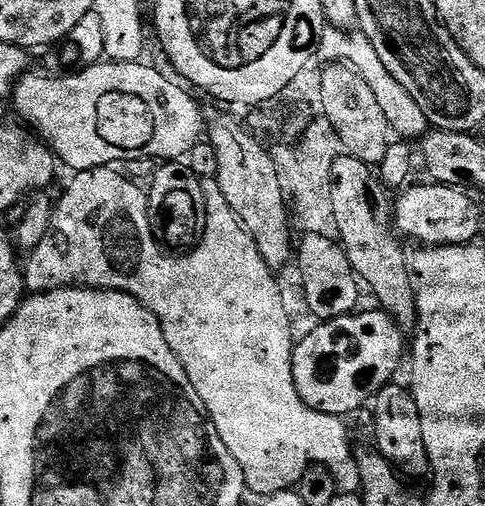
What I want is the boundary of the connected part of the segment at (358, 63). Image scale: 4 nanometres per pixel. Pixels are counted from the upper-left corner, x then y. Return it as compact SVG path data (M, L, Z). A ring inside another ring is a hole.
M332 26L325 27L317 56L325 59L326 65L344 62L350 68L357 69L357 72L367 82L367 86L371 86L375 98L379 98L379 106L383 109L383 114L394 133L406 132L409 136L421 138L430 131L429 119L420 108L419 102L415 102L415 98L411 98L411 94L407 94L407 90L403 90L403 86L399 86L399 82L395 82L391 70L387 70L387 66L383 66L383 58L379 58L379 54L375 54L375 46L371 46L371 42L364 32Z

